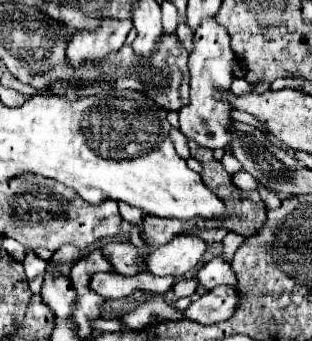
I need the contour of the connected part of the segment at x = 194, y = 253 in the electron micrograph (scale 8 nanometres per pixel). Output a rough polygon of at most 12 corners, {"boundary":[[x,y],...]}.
{"boundary":[[177,236],[153,252],[155,276],[183,276],[197,268],[205,240]]}

